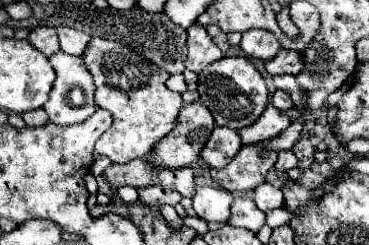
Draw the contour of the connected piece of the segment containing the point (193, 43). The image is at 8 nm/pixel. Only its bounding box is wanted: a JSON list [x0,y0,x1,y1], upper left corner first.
[185,22,223,72]

